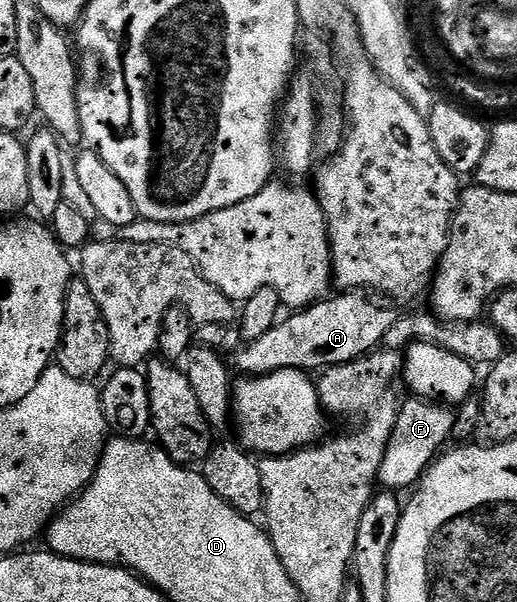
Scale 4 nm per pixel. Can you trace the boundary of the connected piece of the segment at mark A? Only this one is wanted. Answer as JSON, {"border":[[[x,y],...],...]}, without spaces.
{"border":[[[342,292],[291,313],[288,320],[279,321],[262,337],[249,341],[236,353],[236,366],[241,375],[258,377],[278,369],[298,369],[307,372],[344,365],[375,351],[396,319],[397,313],[382,308],[360,292]]]}

